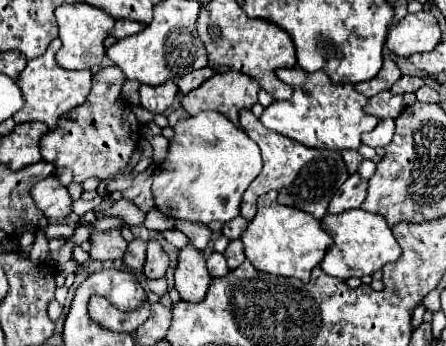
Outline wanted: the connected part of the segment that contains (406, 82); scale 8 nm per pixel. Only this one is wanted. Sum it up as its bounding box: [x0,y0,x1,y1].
[390,75,424,95]

